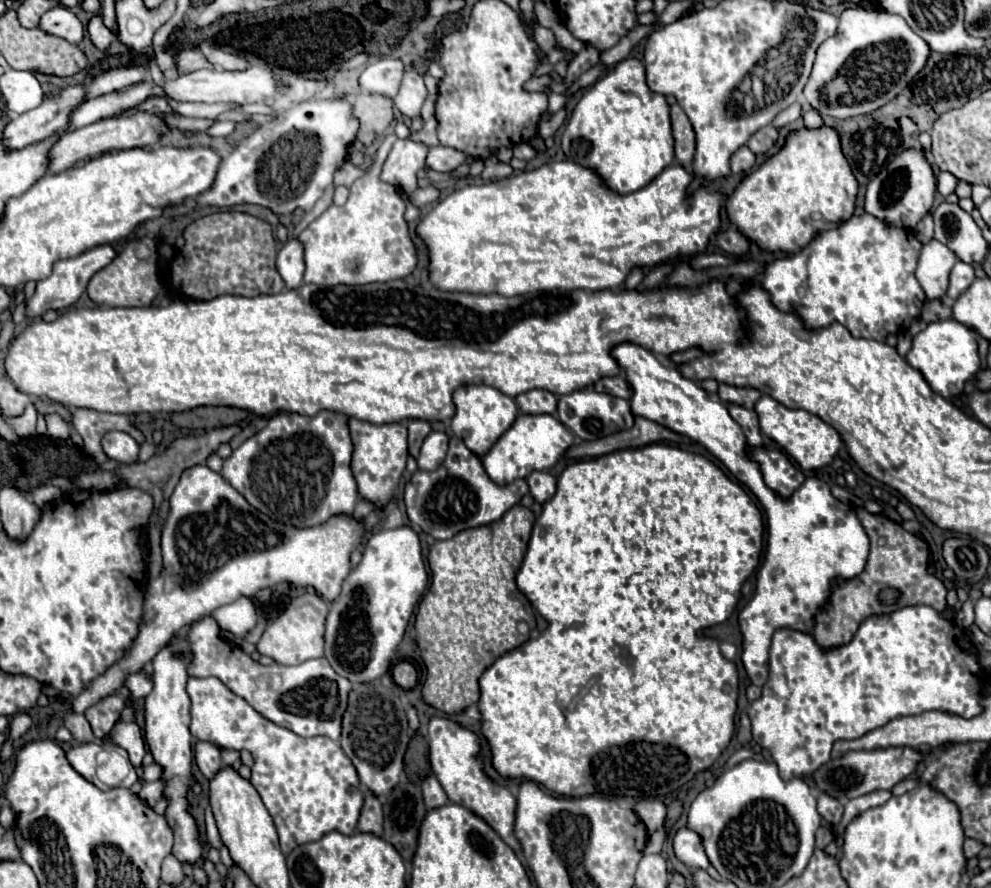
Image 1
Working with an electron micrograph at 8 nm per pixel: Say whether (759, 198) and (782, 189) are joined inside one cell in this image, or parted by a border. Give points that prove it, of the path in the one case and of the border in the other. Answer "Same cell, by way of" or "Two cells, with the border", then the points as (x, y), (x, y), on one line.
Same cell, by way of (775, 194)

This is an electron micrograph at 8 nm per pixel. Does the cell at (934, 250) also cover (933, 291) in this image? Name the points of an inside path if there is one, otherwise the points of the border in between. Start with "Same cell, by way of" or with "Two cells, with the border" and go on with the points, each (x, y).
Same cell, by way of (930, 283)

